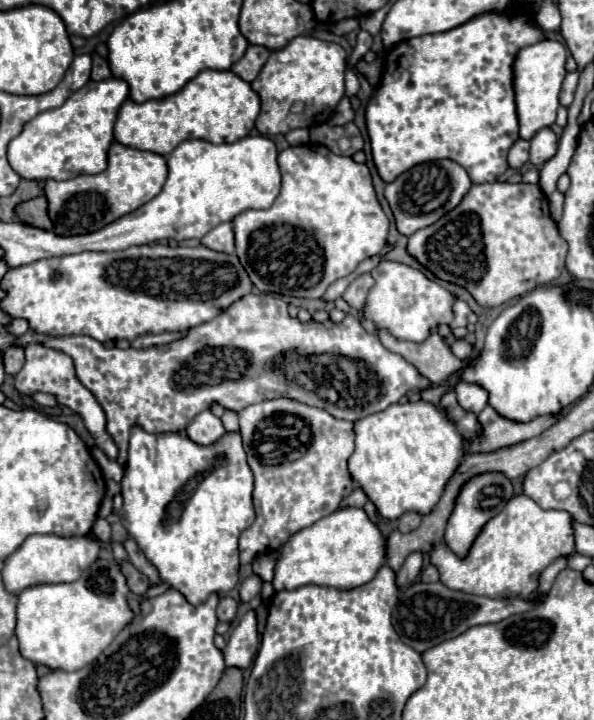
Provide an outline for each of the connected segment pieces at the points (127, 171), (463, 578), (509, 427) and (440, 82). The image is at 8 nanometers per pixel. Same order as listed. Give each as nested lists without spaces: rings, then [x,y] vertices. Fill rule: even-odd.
[[[112,143],[108,151],[108,167],[98,175],[78,175],[74,179],[48,179],[44,195],[48,199],[48,217],[56,235],[84,235],[106,227],[122,215],[138,209],[160,193],[168,169],[162,155]]]
[[[514,495],[504,511],[492,517],[474,539],[466,557],[458,557],[440,541],[430,551],[430,563],[440,573],[440,583],[452,591],[468,591],[486,597],[530,597],[538,587],[538,575],[560,555],[574,553],[572,515],[542,509],[528,495]]]
[[[484,407],[484,411],[478,415],[480,419],[480,435],[464,441],[464,449],[468,453],[488,453],[498,451],[500,447],[510,447],[520,441],[532,439],[546,431],[550,425],[556,423],[556,415],[538,417],[530,423],[516,423],[510,419],[500,417],[492,407]]]
[[[524,7],[514,9],[514,11],[488,11],[488,13],[480,13],[480,15],[472,17],[470,21],[466,21],[450,31],[412,37],[408,41],[402,41],[386,53],[382,81],[380,81],[378,89],[372,93],[368,107],[366,107],[366,129],[368,129],[368,137],[370,137],[372,159],[374,159],[374,165],[378,169],[378,175],[382,177],[384,183],[392,183],[392,179],[396,179],[404,171],[408,171],[414,165],[420,165],[424,161],[432,161],[432,159],[452,159],[452,161],[460,163],[474,183],[492,183],[500,175],[506,173],[506,169],[508,169],[506,155],[508,155],[510,147],[518,141],[518,113],[516,113],[516,99],[514,99],[514,59],[522,47],[528,47],[528,45],[534,45],[542,39],[552,37],[548,31],[538,27],[532,19],[534,19],[532,11],[524,9]]]

